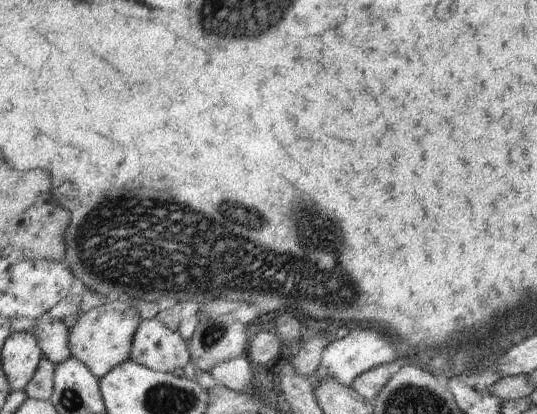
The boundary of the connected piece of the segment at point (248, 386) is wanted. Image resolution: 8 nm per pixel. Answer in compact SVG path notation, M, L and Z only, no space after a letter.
M246 355L215 364L210 374L217 383L228 388L238 392L252 391L258 395L257 391L253 390L254 364Z

